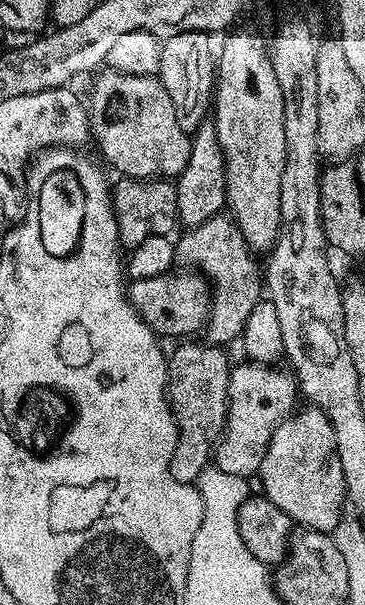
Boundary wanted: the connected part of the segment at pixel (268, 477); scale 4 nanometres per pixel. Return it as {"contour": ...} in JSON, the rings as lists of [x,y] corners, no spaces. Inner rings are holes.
{"contour":[[[307,407],[295,411],[273,433],[260,471],[262,493],[289,516],[291,523],[307,530],[333,532],[344,517],[342,506],[347,505],[344,468],[340,468],[331,422],[318,407]]]}

